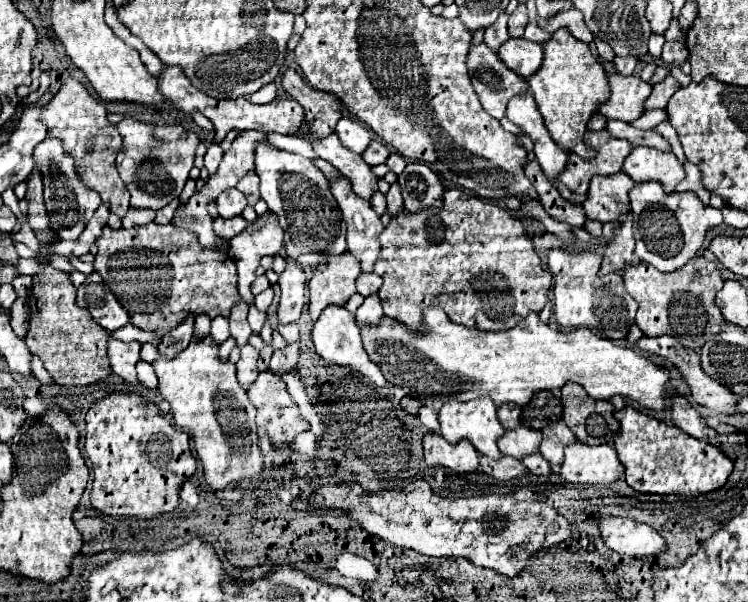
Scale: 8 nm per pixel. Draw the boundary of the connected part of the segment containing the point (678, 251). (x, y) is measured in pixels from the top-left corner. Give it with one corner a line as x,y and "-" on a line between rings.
640,182
630,190
630,212
634,222
636,256
642,262
652,264
660,272
672,272
684,266
702,248
710,226
722,224
722,212
712,206
704,206
692,192
664,192
660,182

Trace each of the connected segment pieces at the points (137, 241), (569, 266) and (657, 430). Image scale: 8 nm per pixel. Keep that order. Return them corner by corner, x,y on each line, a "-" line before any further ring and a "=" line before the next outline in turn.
150,222
146,226
134,226
130,230
114,230
110,226
104,226
102,236
96,240
96,246
98,254
94,260
94,270
104,278
120,304
128,310
130,322
142,330
158,330
160,336
164,336
176,324
180,324
188,312
192,312
194,316
208,314
210,318
228,316
230,308
240,298
236,288
238,276
234,260
230,256
226,256
224,260
216,260
216,254
206,252
192,232
180,230
174,224
160,226
156,222
=
552,248
546,254
548,270
554,276
554,316
564,328
586,326
598,330
604,338
626,338
630,326
634,324
634,314
638,310
636,300
626,292
620,274
598,276
602,256
592,248
566,250
=
630,406
616,410
616,420
620,422
620,430
618,434
614,434
614,446
618,452
620,462
626,468
626,482
630,488
634,488
636,492
652,492
652,494
706,494
712,490
718,490
724,486
726,478
732,472
732,460
714,444
710,442
702,442
698,438
692,438
690,434
682,432
676,426
668,426
640,410
634,410

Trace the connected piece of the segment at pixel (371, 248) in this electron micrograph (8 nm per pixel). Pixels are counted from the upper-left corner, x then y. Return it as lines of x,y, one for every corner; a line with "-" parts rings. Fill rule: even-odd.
344,176
332,178
330,188
348,226
348,250
360,260
362,272
372,272
378,258
378,236
384,230
384,224
372,204
354,194
352,182

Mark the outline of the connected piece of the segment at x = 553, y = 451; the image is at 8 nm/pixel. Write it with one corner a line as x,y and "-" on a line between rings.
564,420
554,422
552,426
546,426
540,430
542,432
542,444
540,444
540,454
554,466
560,466
564,460
564,446
574,442
576,436
570,432
570,428
564,424

